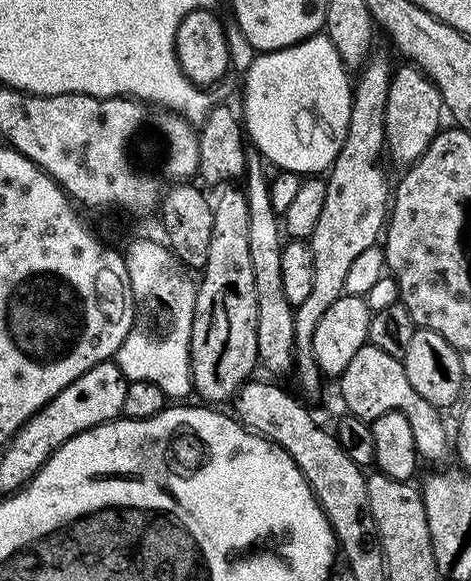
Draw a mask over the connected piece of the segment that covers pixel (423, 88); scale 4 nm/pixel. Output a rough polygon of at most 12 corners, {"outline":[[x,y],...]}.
{"outline":[[397,69],[384,110],[389,159],[409,166],[443,127],[438,87]]}

